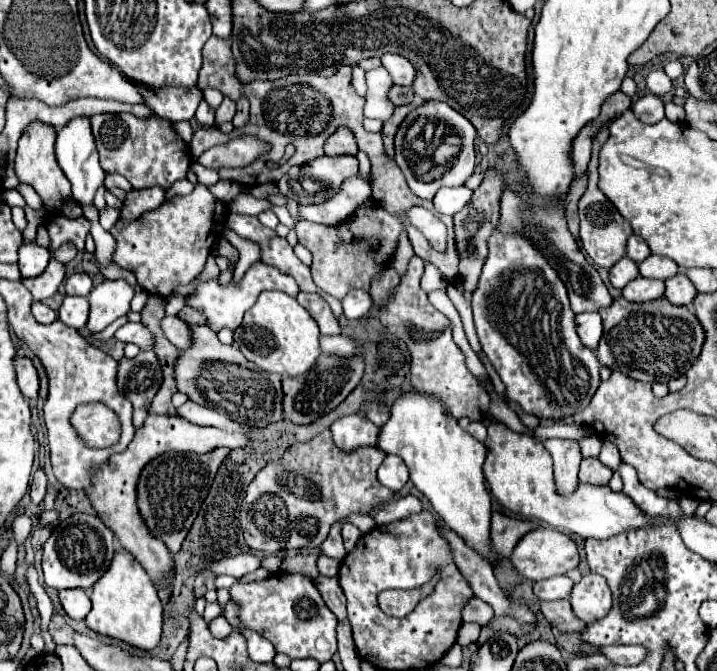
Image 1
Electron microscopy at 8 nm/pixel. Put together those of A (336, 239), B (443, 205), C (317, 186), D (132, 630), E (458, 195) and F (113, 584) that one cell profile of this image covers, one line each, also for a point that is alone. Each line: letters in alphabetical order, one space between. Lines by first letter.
A
B E
C
D F

